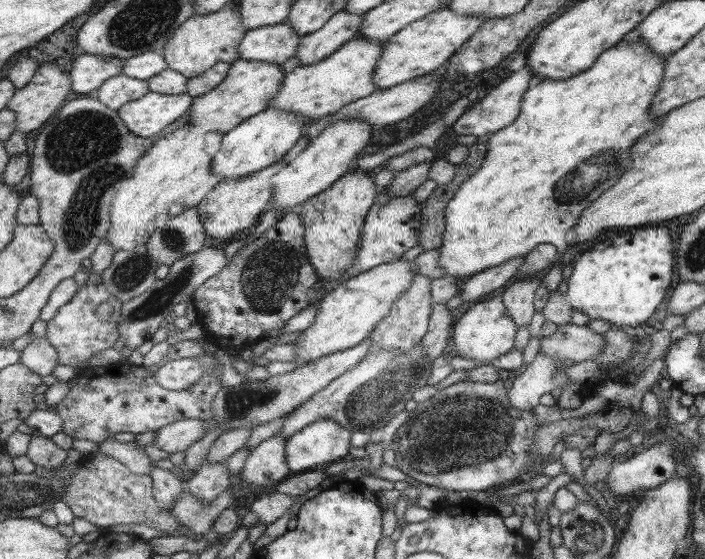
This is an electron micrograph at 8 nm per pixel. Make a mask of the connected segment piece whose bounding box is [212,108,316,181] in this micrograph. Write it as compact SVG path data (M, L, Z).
M267 108L259 115L244 120L244 123L224 134L222 146L215 154L215 160L212 162L212 172L224 181L228 178L250 176L254 172L260 172L268 166L276 164L290 148L294 148L302 136L303 128L316 122L313 119L304 119L283 111L278 110L278 108Z

